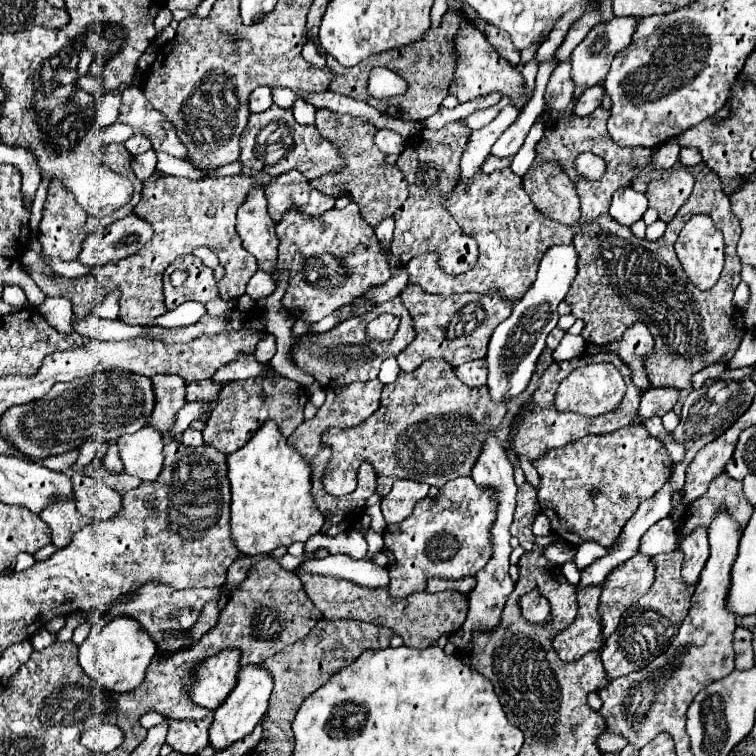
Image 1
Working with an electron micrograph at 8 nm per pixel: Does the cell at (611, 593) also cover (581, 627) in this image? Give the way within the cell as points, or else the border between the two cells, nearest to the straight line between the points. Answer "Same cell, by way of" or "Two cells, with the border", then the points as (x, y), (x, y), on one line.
Two cells, with the border (602, 586), (598, 612), (600, 615), (601, 637), (604, 642)

